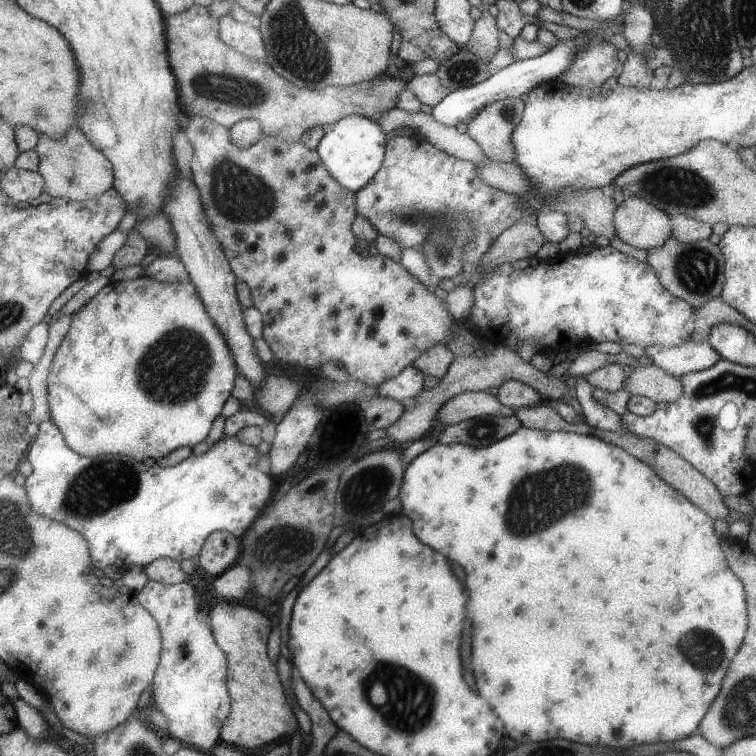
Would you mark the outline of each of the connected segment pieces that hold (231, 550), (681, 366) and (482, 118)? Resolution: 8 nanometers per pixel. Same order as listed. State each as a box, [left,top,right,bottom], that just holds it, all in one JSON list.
[[195,530,241,576],[644,340,722,378],[467,97,524,162]]

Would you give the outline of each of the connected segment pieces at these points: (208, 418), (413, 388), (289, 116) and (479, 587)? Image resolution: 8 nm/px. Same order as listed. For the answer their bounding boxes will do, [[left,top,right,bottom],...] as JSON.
[[50,275,239,462],[369,364,424,402],[166,3,407,142],[399,425,748,748]]

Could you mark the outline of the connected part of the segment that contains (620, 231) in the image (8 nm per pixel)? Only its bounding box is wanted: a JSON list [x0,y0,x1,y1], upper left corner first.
[614,196,671,250]

